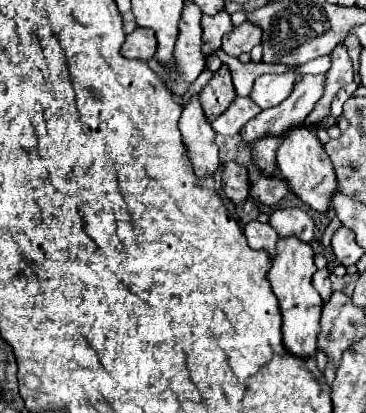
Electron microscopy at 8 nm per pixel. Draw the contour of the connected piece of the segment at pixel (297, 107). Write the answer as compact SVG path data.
M325 73L323 75L303 75L295 85L293 93L283 101L283 105L261 111L243 129L241 137L247 147L263 135L281 135L287 129L303 125L305 117L313 111L315 103L323 97Z

